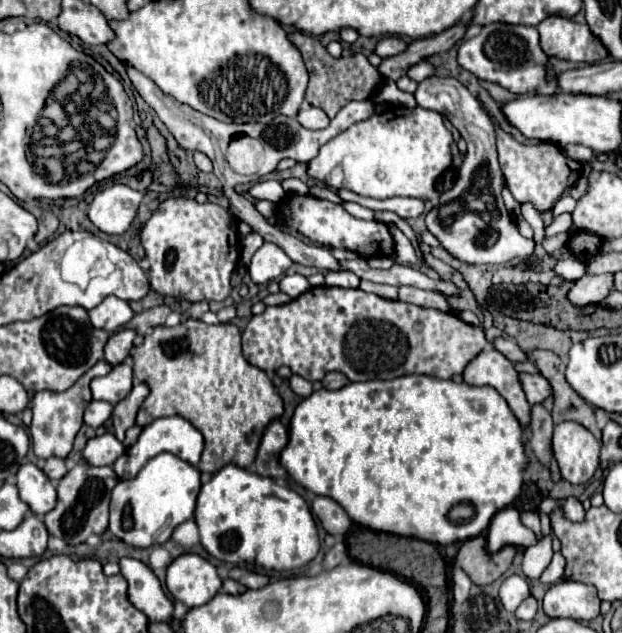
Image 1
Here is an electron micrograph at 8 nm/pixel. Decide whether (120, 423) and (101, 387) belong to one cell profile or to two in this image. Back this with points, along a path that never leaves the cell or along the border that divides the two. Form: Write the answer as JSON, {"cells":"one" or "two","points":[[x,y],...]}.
{"cells":"two","points":[[114,405],[121,402],[121,400],[125,398],[127,394],[129,394],[129,392],[132,390],[132,387],[134,386],[135,381]]}

